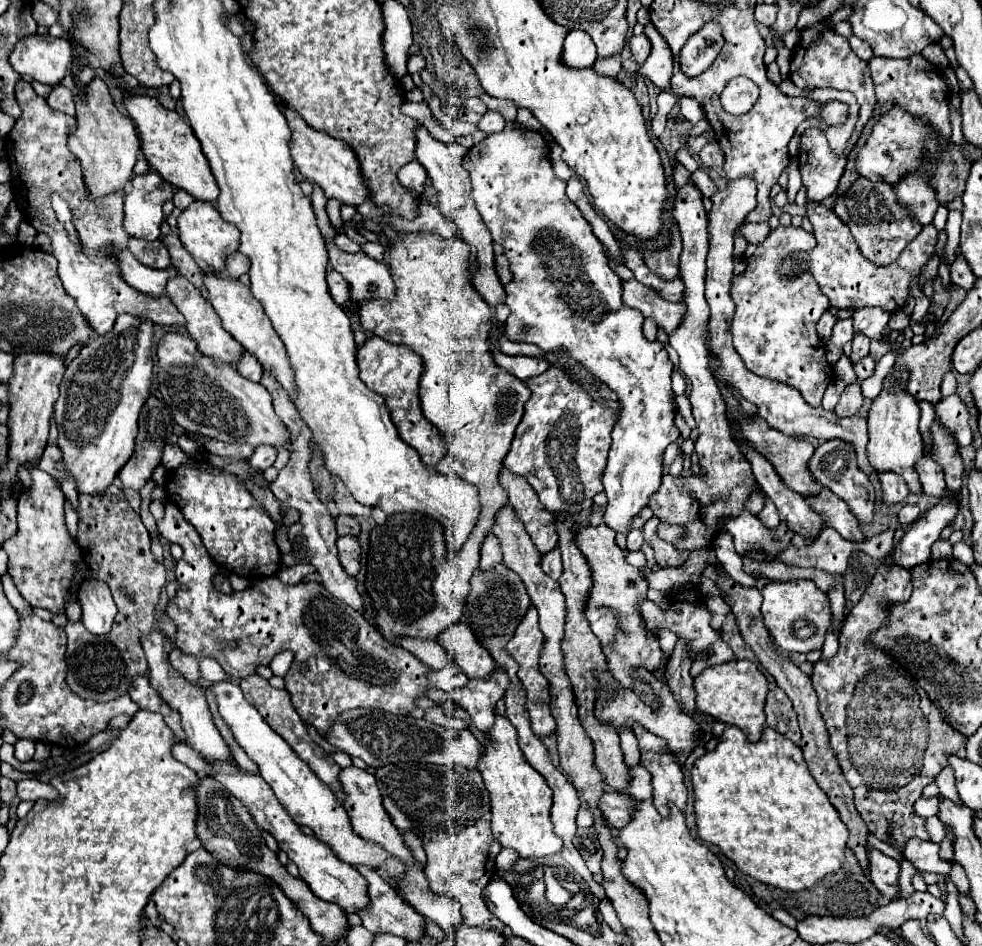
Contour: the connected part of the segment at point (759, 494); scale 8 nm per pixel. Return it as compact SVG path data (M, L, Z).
M757 487L751 495L749 495L749 499L745 501L745 509L749 511L749 513L753 513L753 515L759 515L759 511L763 509L763 505L765 505L765 499L763 499L765 495L763 495L763 491Z

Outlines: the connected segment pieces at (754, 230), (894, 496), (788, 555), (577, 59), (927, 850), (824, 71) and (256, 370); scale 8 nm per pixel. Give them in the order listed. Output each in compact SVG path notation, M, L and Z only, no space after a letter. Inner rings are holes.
M765 221L761 223L743 223L741 227L735 229L735 233L739 231L739 235L743 235L749 243L761 243L767 235L769 235L769 225Z
M879 473L879 481L883 487L885 503L903 503L903 499L909 495L907 483L895 473Z
M825 527L817 539L817 543L809 547L795 549L793 545L787 547L775 561L795 567L815 567L827 573L845 573L851 555L855 553L853 541L843 539L835 529Z
M571 31L565 37L565 49L563 49L563 63L573 69L585 69L593 67L597 61L597 49L591 41L591 35L585 31Z
M911 839L903 851L905 859L911 861L911 865L917 871L925 873L943 873L947 875L951 871L951 865L939 859L939 845L933 841L921 841L921 839Z
M821 21L819 25L813 25L809 27L803 35L801 35L801 41L797 43L797 47L793 49L795 55L791 57L791 81L797 85L797 87L805 87L805 89L817 89L817 87L827 87L827 89L847 89L855 95L857 103L859 103L859 121L855 125L855 131L849 139L849 147L855 145L857 137L859 137L859 131L863 129L863 125L871 119L871 113L873 113L873 107L877 103L875 99L875 87L871 83L871 77L869 77L869 71L867 71L867 63L863 59L859 59L851 47L849 47L849 41L841 35L837 35L829 25L827 21ZM797 49L803 49L801 53L801 65L797 69Z
M243 351L241 355L241 363L237 365L237 371L247 377L249 381L259 381L263 375L263 367L259 365L259 361L255 359L255 355L251 355L249 351Z

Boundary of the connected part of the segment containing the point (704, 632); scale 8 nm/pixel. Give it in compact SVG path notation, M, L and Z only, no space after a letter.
M653 601L643 603L643 621L647 623L647 629L657 633L659 629L669 629L689 641L691 657L697 655L697 651L709 651L709 647L719 641L719 631L711 629L709 619L711 611L703 603L683 605L677 601L671 601L669 611L661 611Z

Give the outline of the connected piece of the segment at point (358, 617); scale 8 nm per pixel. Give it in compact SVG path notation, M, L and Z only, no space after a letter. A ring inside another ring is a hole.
M173 503L165 505L165 517L157 521L157 531L163 539L177 543L183 549L183 559L175 567L179 583L177 595L165 607L165 613L177 623L177 647L189 655L213 657L235 681L253 675L259 665L269 665L277 653L291 651L293 663L283 677L285 689L291 695L295 711L303 717L303 721L311 723L319 731L319 735L325 735L329 731L329 725L337 719L339 713L353 707L371 707L395 715L407 715L415 709L415 699L425 693L425 687L429 687L427 671L431 669L427 665L423 665L409 651L389 643L361 613L355 613L355 609L335 599L323 589L321 583L301 581L297 585L285 585L277 577L265 577L251 589L225 595L213 589L211 579L219 567L213 563L201 543L199 533L181 515L179 507L175 507ZM231 639L239 643L235 649L229 647Z

